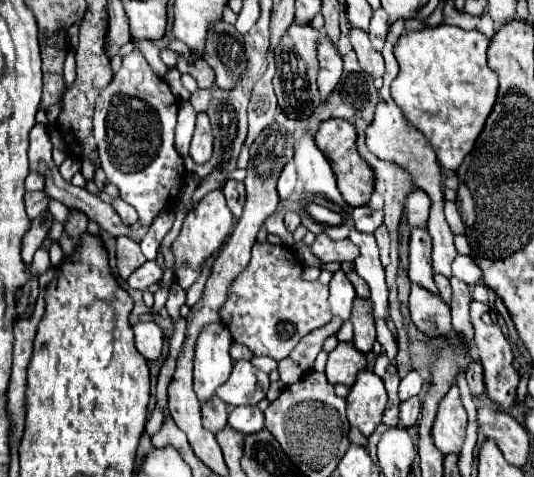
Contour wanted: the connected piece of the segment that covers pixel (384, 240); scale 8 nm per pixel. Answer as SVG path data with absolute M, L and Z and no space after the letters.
M381 224L373 236L377 238L377 244L381 250L381 262L383 262L383 266L387 266L389 264L389 232L387 232L385 224Z

